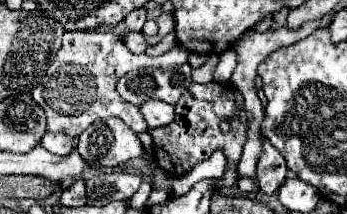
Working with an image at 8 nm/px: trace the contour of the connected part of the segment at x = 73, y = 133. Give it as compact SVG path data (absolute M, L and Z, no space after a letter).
M65 32L61 38L61 48L57 50L53 62L47 68L43 80L33 88L33 100L45 110L47 130L63 132L71 138L77 138L91 122L97 118L117 116L131 130L147 130L143 114L133 104L127 104L119 92L117 82L131 70L143 70L147 66L179 66L185 64L189 52L175 46L169 52L151 58L145 54L133 54L115 32Z

